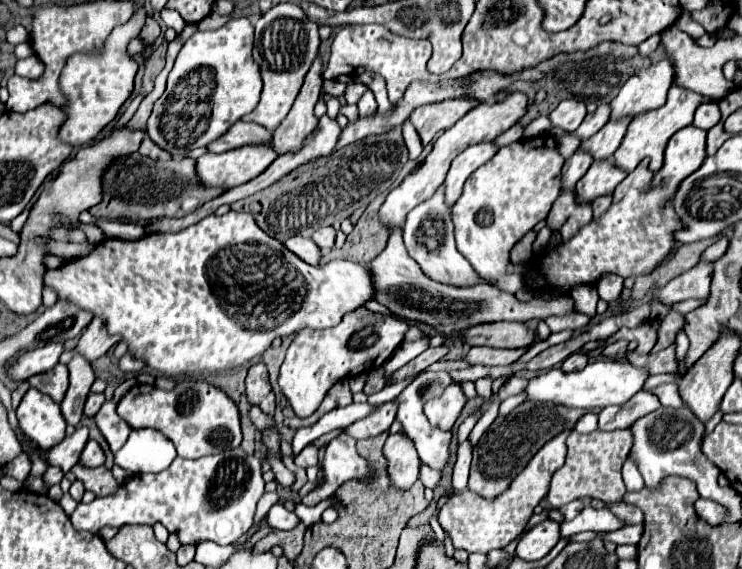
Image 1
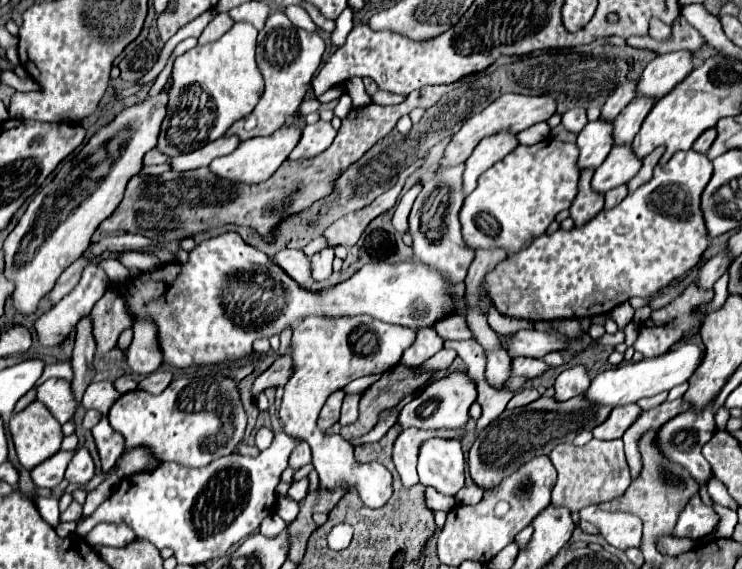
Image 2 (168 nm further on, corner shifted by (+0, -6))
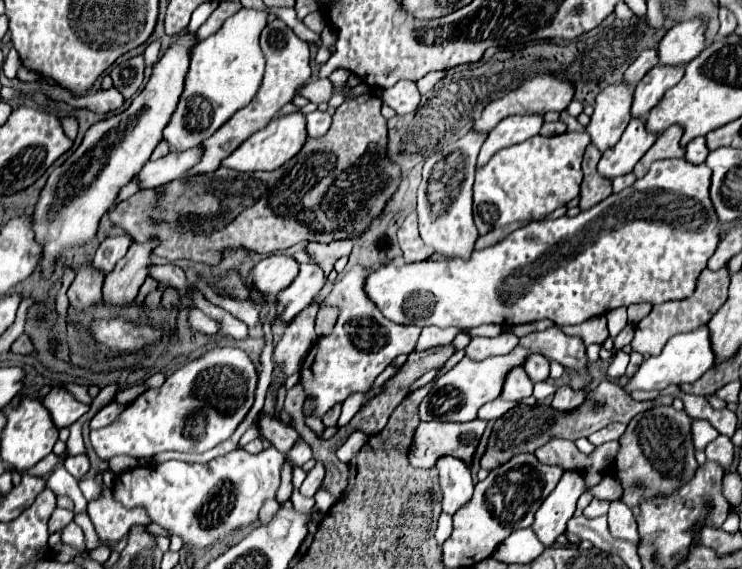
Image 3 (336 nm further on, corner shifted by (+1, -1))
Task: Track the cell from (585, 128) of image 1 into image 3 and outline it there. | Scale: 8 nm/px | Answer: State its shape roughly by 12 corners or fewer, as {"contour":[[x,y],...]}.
{"contour":[[658,47],[646,49],[628,67],[624,79],[638,83],[658,65]]}

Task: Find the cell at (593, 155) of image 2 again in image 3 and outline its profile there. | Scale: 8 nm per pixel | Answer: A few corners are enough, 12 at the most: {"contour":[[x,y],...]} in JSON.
{"contour":[[618,81],[596,97],[586,131],[614,147],[632,117],[634,85]]}

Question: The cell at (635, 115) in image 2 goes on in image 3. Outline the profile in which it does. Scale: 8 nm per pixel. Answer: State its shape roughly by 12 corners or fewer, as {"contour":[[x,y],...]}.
{"contour":[[652,67],[636,85],[632,115],[646,117],[684,75],[684,67]]}

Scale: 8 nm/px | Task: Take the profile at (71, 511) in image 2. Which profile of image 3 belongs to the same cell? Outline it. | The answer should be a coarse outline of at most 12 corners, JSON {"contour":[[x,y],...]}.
{"contour":[[56,507],[48,523],[50,533],[64,529],[74,513]]}

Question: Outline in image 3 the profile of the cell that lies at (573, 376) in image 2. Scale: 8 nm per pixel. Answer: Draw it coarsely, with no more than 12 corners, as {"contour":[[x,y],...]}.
{"contour":[[562,385],[552,407],[570,413],[584,403],[584,391]]}

